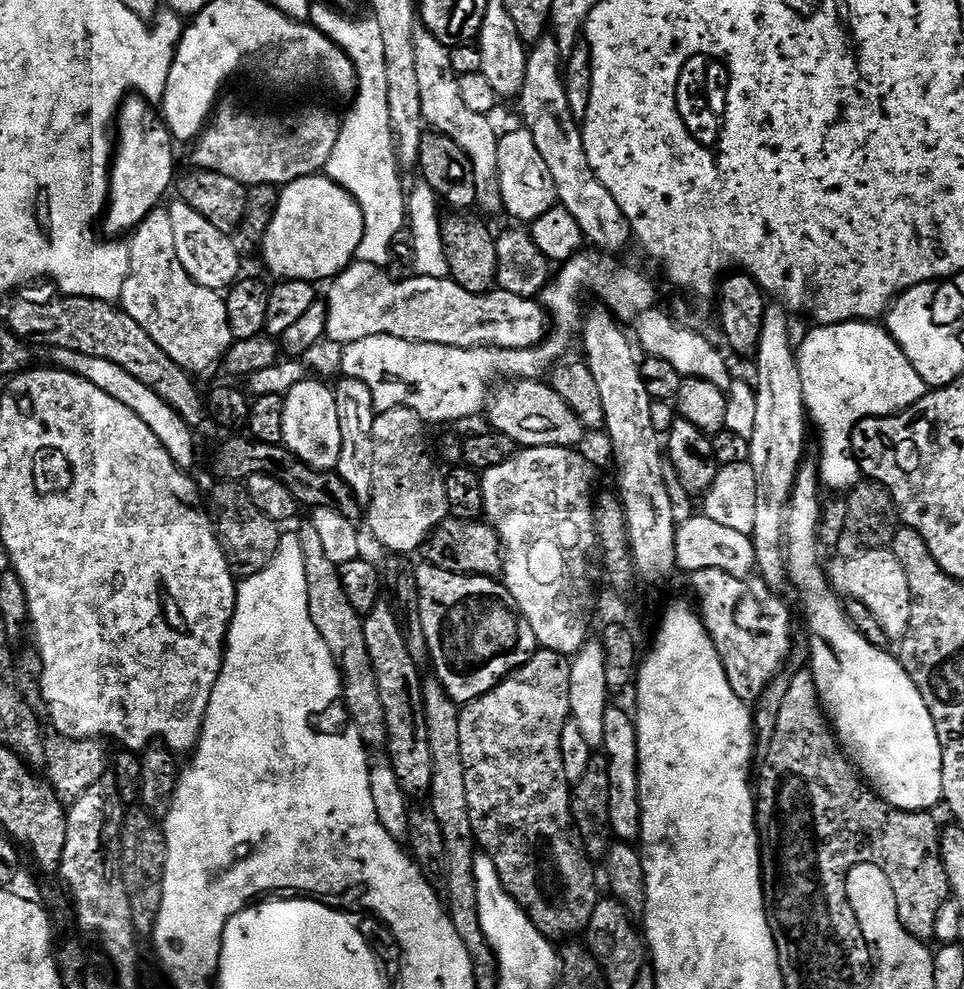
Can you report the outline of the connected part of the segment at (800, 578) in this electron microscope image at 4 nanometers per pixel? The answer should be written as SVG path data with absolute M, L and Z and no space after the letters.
M805 462L800 465L800 469L798 470L798 474L796 475L796 481L794 482L794 490L792 491L792 497L790 498L790 502L788 503L788 527L786 529L786 555L788 557L788 579L790 581L791 587L796 587L798 591L800 591L800 600L802 603L804 603L804 616L806 619L808 619L808 629L806 629L806 635L808 638L808 646L810 649L810 671L812 673L812 677L814 678L814 682L816 683L816 689L818 690L818 694L820 695L820 703L823 704L825 713L831 723L833 732L836 733L837 740L840 741L840 746L844 750L844 755L848 757L849 760L852 761L853 765L863 775L866 777L867 783L870 785L873 792L876 793L876 795L882 797L890 805L892 808L901 808L902 810L906 810L907 812L926 812L932 809L935 809L935 804L938 805L943 801L944 798L944 791L942 790L942 746L938 742L938 734L936 733L936 727L934 726L934 718L930 718L930 710L926 710L926 702L922 698L922 694L918 690L918 686L914 686L914 682L911 680L911 678L908 677L906 674L906 670L900 665L899 659L895 655L891 656L891 651L885 650L883 648L875 648L874 646L870 646L870 642L866 642L866 638L862 638L862 634L860 631L855 628L855 626L852 624L851 620L848 619L848 614L846 611L846 604L845 601L842 599L839 600L838 597L836 597L836 592L834 589L832 589L832 584L830 581L828 581L828 572L826 569L824 569L824 555L826 555L826 549L820 539L820 510L822 507L822 495L820 496L820 492L822 493L822 485L820 482L820 470L819 467L815 463L811 462Z

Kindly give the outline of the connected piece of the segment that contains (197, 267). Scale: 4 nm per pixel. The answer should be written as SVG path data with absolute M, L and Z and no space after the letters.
M169 203L167 209L170 214L170 223L174 226L174 250L178 250L178 262L186 266L186 274L190 274L194 282L215 292L223 293L242 276L240 272L242 257L234 246L232 236L218 230L218 226L206 222L206 218L202 218L202 214L198 214L198 210L194 210L188 204L175 203Z

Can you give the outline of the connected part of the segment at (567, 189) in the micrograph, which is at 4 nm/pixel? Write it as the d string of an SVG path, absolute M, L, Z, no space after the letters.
M551 34L541 35L531 45L527 55L526 78L518 95L523 127L534 138L534 146L538 146L538 154L542 154L542 159L546 161L550 175L554 178L559 207L574 214L574 222L578 222L585 241L593 249L612 254L608 252L626 247L628 240L630 244L633 239L632 227L622 214L618 202L614 202L614 194L602 186L596 177L596 171L590 166L590 158L586 158L584 133L570 110L570 102L566 102L562 57L556 37Z

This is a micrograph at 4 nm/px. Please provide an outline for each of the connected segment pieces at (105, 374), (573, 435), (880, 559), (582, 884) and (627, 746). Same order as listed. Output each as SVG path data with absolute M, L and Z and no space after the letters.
M61 348L51 349L50 356L53 360L51 363L57 369L74 372L76 375L94 382L94 386L98 386L98 390L106 390L106 394L110 394L110 398L118 398L118 402L130 406L130 410L134 410L134 414L138 414L138 418L142 418L142 422L146 422L146 426L150 426L150 430L154 430L154 434L160 439L162 446L166 446L170 458L174 458L177 466L185 470L191 469L191 464L196 460L195 438L197 439L197 437L194 435L194 430L165 400L158 398L158 394L154 394L154 390L150 390L150 386L142 386L142 382L138 382L138 378L134 378L134 374L126 374L126 370L122 370L122 366L114 366L114 362L106 362L102 358L74 354L70 350Z
M513 379L511 382L504 382L500 389L495 389L494 395L487 401L486 413L488 412L488 420L493 429L502 434L506 434L506 438L513 440L520 448L541 448L542 446L550 446L551 448L570 448L579 449L580 443L584 440L586 429L583 422L578 418L578 414L574 414L574 410L570 410L570 406L566 406L566 402L562 402L562 398L552 389L551 383L541 382L540 380L518 380Z
M891 547L866 550L857 556L847 557L843 563L847 595L870 609L870 614L874 614L890 642L903 640L906 630L910 630L912 595L910 582L906 582L906 570L902 570L902 562L894 558Z
M540 648L517 672L512 672L501 684L494 686L494 690L463 705L460 708L460 721L458 722L458 738L462 742L462 766L466 770L466 802L470 802L470 822L476 835L477 845L495 862L506 890L520 903L522 910L538 926L540 933L556 942L575 937L572 936L575 932L583 933L587 929L590 914L594 914L594 906L598 899L596 872L592 869L593 861L584 851L584 845L578 839L577 831L573 827L571 810L573 789L568 783L562 764L562 730L570 721L572 714L570 710L571 669L572 660L569 657Z
M610 706L606 710L606 723L602 725L604 735L603 755L608 755L606 773L610 786L610 816L609 826L611 835L620 842L636 842L640 838L640 819L642 806L640 805L640 787L638 786L638 734L636 722L622 709Z

